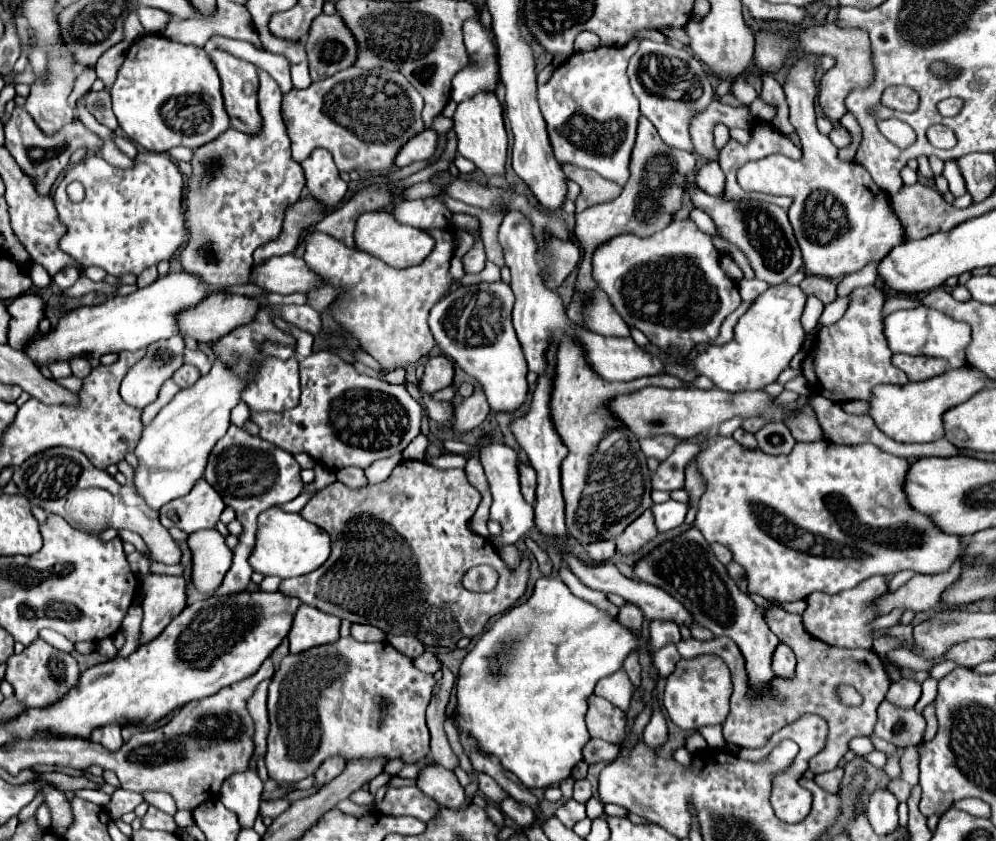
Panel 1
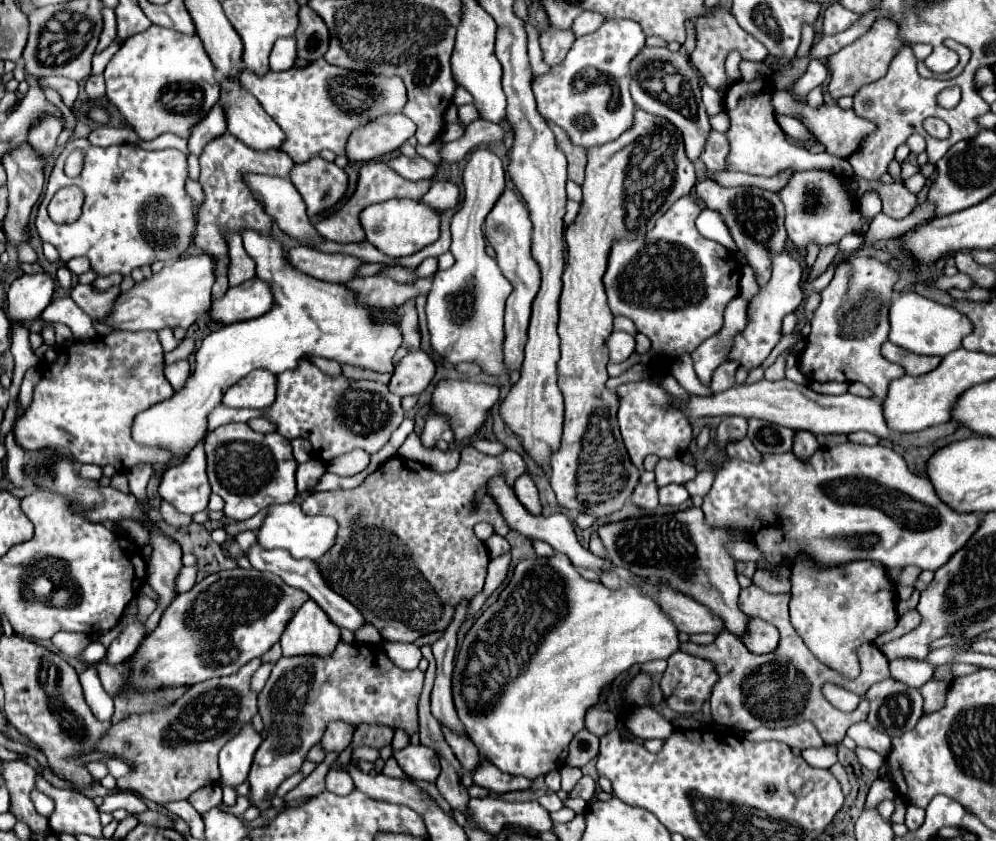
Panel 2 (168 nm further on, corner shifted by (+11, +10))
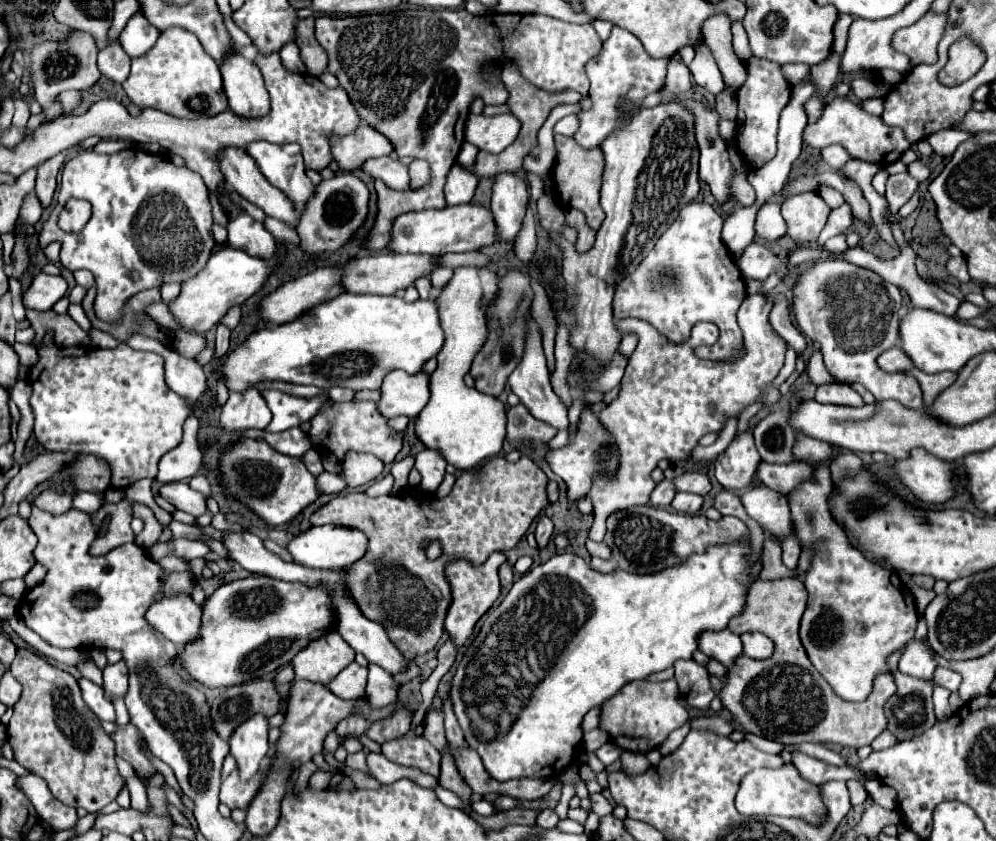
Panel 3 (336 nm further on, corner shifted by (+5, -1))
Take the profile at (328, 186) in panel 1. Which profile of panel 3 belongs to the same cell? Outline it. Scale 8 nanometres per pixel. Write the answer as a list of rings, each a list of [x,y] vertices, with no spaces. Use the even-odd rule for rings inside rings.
[[[352,172],[336,174],[330,180],[322,180],[304,210],[300,224],[296,226],[296,232],[300,236],[300,248],[310,256],[340,250],[354,238],[358,228],[364,224],[368,216],[368,200],[370,192],[366,184]]]

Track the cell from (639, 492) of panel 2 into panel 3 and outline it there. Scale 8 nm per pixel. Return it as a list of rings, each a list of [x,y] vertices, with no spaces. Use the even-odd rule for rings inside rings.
[[[664,478],[662,482],[656,484],[656,488],[654,488],[652,496],[650,496],[650,498],[652,498],[650,504],[652,504],[652,506],[658,506],[658,508],[668,508],[674,496],[676,496],[676,488],[674,488],[672,480],[666,480],[666,478]]]

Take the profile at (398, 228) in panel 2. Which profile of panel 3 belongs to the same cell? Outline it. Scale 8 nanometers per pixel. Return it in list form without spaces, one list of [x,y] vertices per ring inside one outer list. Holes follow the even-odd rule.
[[[462,204],[462,206],[446,206],[442,210],[422,210],[402,214],[392,228],[392,252],[400,254],[434,254],[442,256],[448,252],[468,252],[480,250],[496,242],[496,224],[494,216],[488,208],[478,204]]]

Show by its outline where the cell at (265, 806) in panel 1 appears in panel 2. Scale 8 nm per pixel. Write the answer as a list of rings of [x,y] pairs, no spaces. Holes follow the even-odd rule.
[[[337,753],[326,754],[325,760],[298,787],[288,791],[284,799],[290,801],[290,799],[298,799],[298,797],[316,797],[318,793],[322,793],[326,789],[324,781],[326,781],[326,775],[330,771],[330,765],[336,761],[337,757]]]

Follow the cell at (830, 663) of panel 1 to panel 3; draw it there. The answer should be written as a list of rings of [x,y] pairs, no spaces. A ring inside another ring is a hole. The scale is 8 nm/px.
[[[800,578],[758,580],[750,592],[742,614],[734,616],[728,624],[730,631],[741,635],[760,632],[774,642],[774,654],[766,660],[738,658],[736,668],[728,670],[724,688],[720,692],[724,708],[728,708],[736,724],[744,732],[776,740],[780,744],[802,742],[836,742],[850,748],[872,744],[872,740],[886,730],[884,704],[896,692],[892,674],[874,680],[874,692],[864,702],[844,702],[834,694],[830,684],[808,660],[800,638],[798,626],[808,600],[806,586]]]

